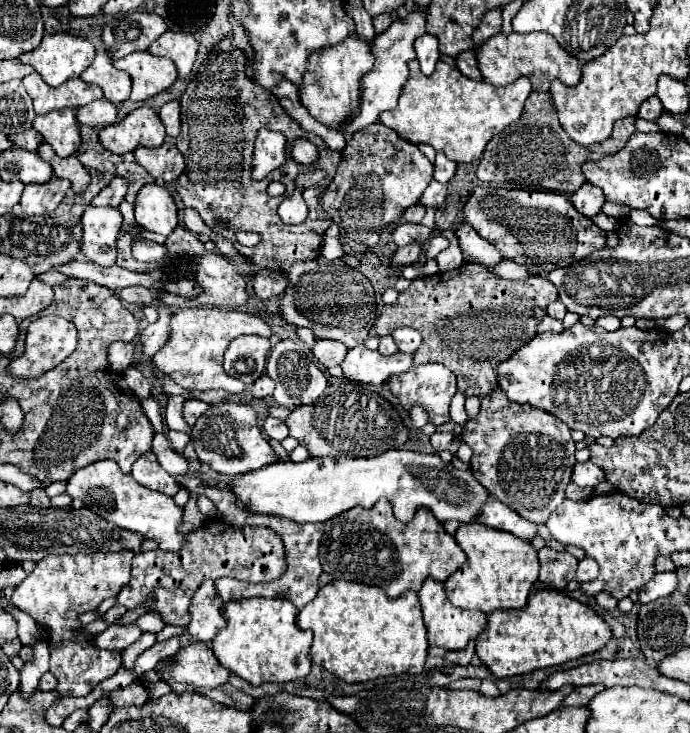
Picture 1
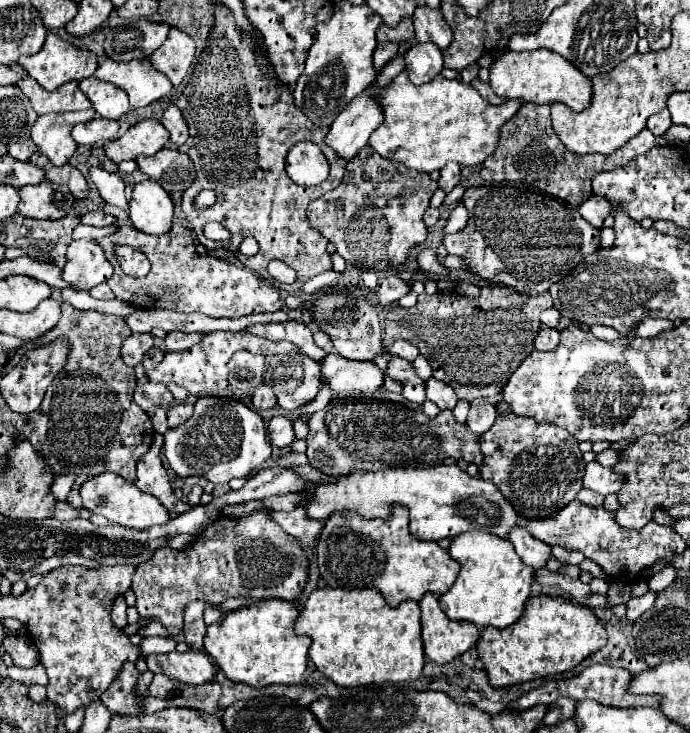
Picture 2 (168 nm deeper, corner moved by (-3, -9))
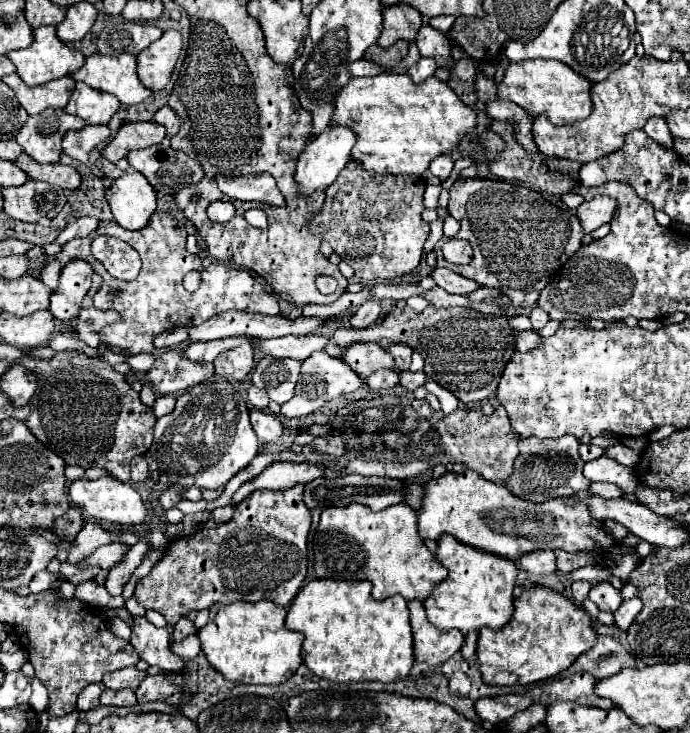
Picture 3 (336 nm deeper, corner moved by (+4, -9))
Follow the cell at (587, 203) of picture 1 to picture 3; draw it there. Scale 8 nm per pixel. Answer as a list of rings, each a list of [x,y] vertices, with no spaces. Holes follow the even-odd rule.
[[[595,197],[591,201],[581,203],[577,207],[577,215],[581,219],[585,233],[591,233],[593,229],[609,223],[615,209],[617,209],[617,201],[613,197]]]

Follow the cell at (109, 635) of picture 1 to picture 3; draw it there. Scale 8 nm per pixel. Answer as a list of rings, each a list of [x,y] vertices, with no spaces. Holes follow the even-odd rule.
[[[189,635],[189,637],[185,637],[183,643],[177,643],[177,645],[173,647],[173,653],[177,653],[177,655],[179,655],[181,659],[185,659],[185,661],[197,657],[197,655],[201,653],[201,643],[199,643],[197,635]]]

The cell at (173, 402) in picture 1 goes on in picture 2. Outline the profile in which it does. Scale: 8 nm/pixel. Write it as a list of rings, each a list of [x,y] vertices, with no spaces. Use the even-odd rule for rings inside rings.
[[[138,383],[134,391],[134,401],[144,409],[150,411],[152,407],[163,407],[165,409],[175,405],[175,399],[162,383]]]

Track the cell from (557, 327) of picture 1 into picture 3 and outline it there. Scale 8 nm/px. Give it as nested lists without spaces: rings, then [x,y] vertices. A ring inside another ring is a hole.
[[[521,331],[521,333],[515,335],[515,351],[527,353],[529,349],[537,347],[539,339],[541,339],[541,337],[539,337],[535,331]]]

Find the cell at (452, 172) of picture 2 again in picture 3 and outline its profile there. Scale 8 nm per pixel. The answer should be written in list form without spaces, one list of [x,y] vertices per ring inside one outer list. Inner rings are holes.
[[[439,155],[437,159],[433,159],[433,163],[429,163],[429,171],[437,175],[441,181],[445,181],[451,175],[451,169],[453,169],[453,159],[449,155]]]

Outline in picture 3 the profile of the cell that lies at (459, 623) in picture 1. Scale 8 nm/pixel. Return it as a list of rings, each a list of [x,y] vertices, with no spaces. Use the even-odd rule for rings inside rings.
[[[411,601],[407,607],[411,611],[415,661],[423,661],[427,665],[441,665],[461,649],[465,641],[461,631],[441,631],[433,627],[425,617],[425,607],[421,601]]]

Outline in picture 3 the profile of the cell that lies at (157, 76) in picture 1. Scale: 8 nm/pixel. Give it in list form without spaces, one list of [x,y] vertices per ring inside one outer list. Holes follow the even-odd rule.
[[[95,53],[95,55],[87,57],[83,67],[73,71],[73,75],[69,75],[69,77],[73,77],[75,81],[83,81],[85,85],[89,85],[97,91],[105,91],[105,93],[115,95],[123,105],[137,105],[137,103],[141,103],[141,101],[145,101],[147,97],[153,95],[153,91],[145,89],[141,85],[141,81],[137,79],[137,61],[135,61],[135,57],[125,55],[125,53],[121,53],[117,57],[107,57],[107,55]]]

